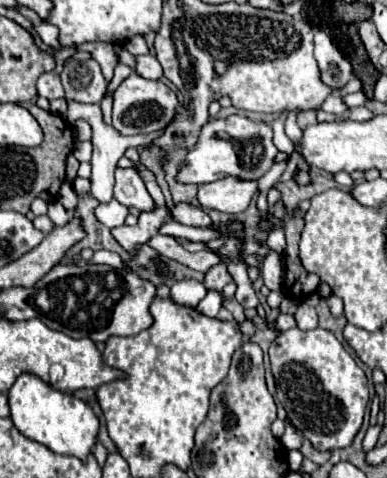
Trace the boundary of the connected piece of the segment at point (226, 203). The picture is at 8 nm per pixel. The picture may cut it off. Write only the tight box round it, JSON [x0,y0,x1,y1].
[199,176,257,214]

